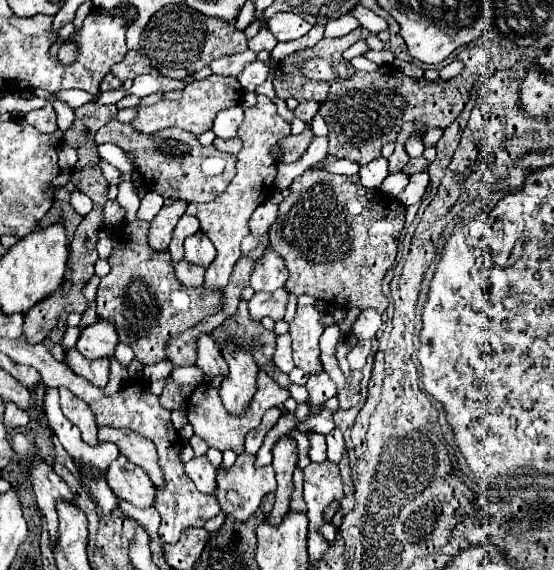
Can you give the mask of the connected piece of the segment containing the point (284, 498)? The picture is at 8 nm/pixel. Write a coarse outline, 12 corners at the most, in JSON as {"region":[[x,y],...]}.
{"region":[[281,437],[273,447],[277,475],[275,507],[267,515],[279,525],[289,511],[293,471],[297,465],[295,439]]}

